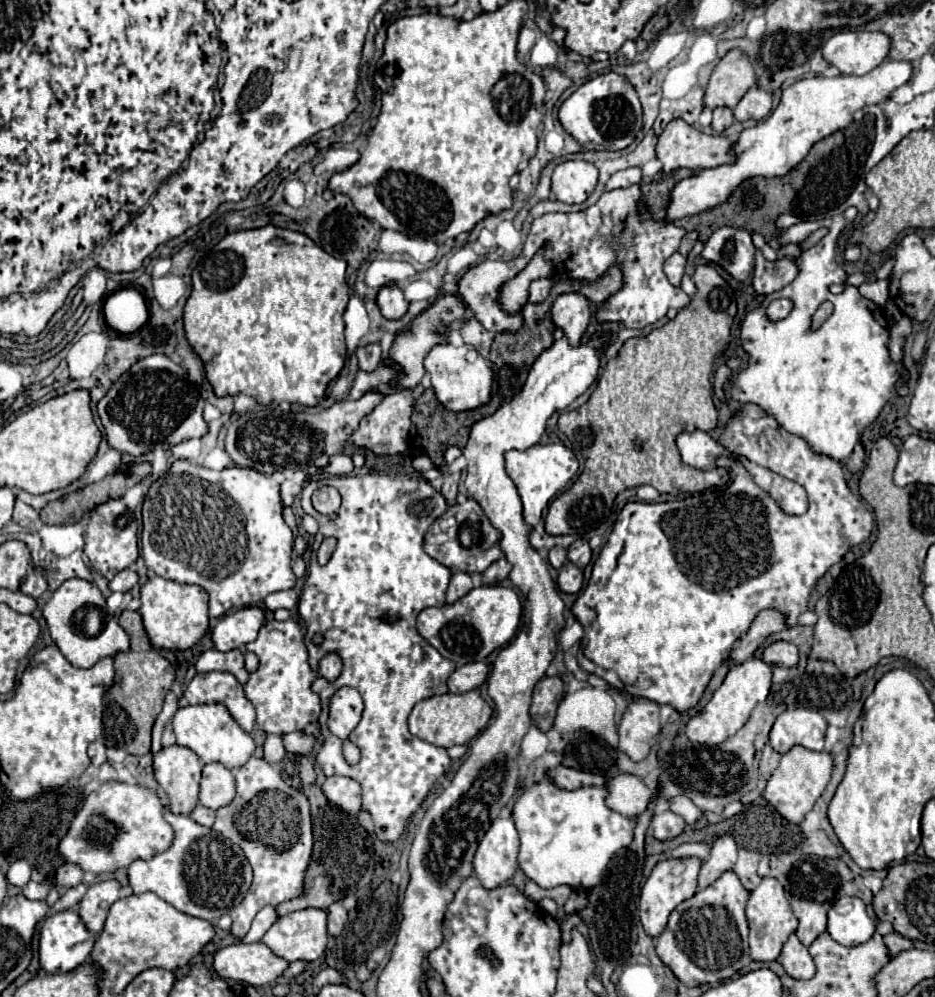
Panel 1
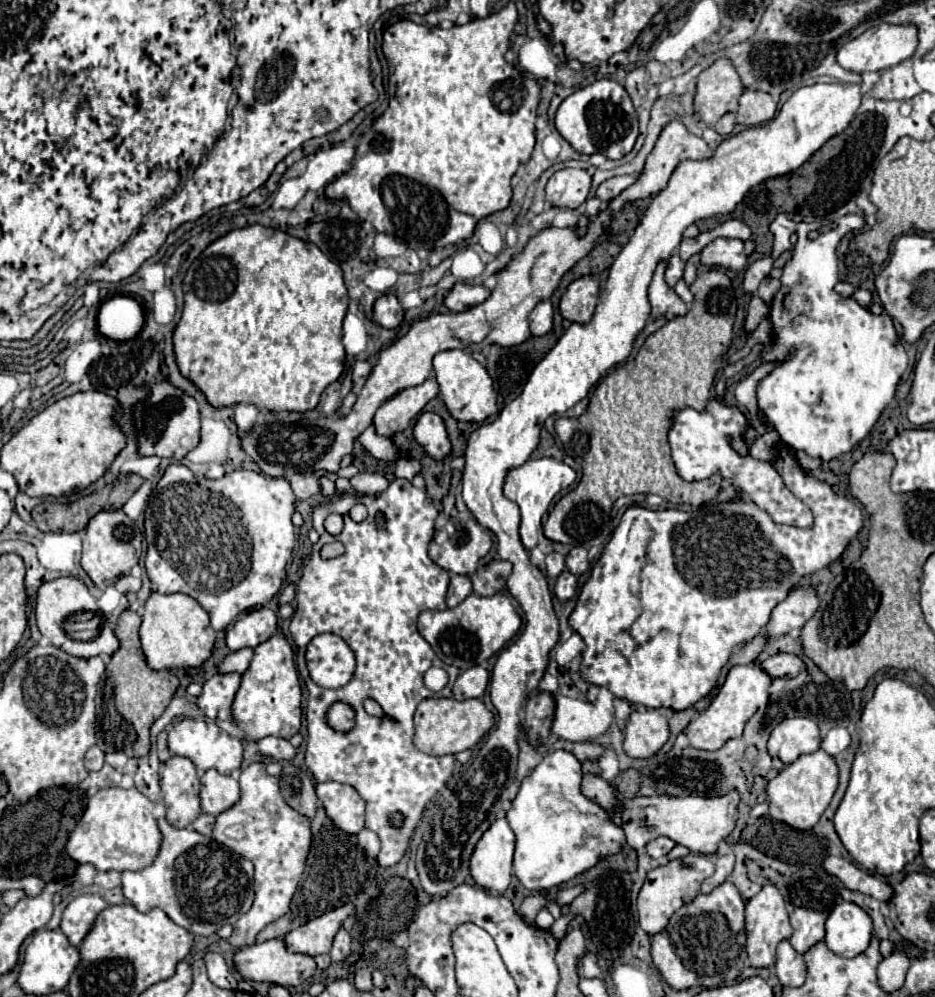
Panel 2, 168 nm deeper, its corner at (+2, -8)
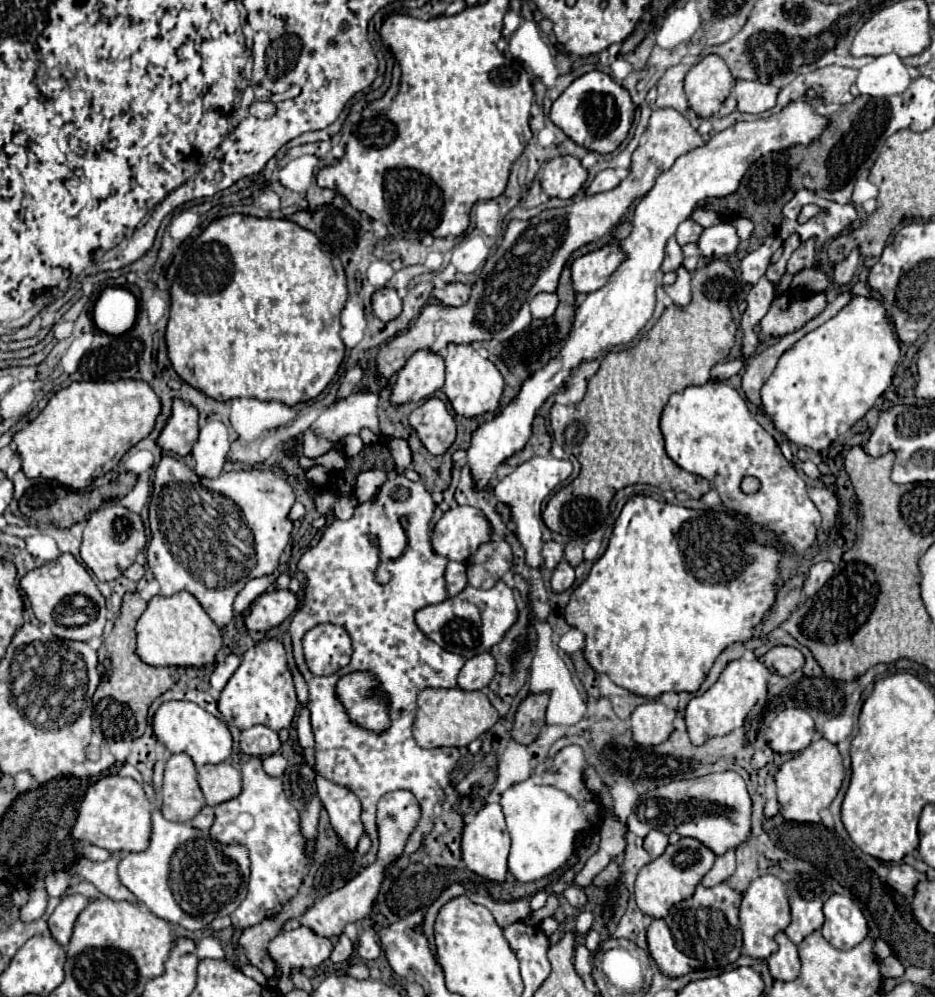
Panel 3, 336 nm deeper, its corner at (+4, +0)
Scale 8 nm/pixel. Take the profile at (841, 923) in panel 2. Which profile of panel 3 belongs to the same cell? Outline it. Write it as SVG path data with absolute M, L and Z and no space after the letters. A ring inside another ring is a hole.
M833 894L823 904L823 914L825 924L821 928L821 934L831 946L839 950L851 950L867 936L867 920L851 898Z

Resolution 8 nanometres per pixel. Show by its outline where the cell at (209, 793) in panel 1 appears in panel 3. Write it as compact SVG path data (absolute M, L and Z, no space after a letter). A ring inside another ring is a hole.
M205 764L199 768L199 786L207 806L217 806L241 794L241 774L231 764Z

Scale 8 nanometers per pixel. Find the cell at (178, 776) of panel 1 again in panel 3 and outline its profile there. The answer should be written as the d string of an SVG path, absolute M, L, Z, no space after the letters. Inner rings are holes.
M173 754L165 764L165 780L163 780L163 816L173 822L189 822L197 810L205 806L205 798L197 784L195 764L187 754Z

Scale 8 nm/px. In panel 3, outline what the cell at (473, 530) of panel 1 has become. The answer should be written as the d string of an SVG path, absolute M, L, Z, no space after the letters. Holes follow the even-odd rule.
M457 506L435 524L433 550L455 562L467 558L485 542L491 540L491 524L485 514L471 506Z

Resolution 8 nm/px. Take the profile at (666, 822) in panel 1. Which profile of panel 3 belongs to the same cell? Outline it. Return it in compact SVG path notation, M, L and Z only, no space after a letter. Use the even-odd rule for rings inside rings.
M651 830L645 838L645 850L651 854L651 858L659 858L667 848L667 836L661 834L659 830Z

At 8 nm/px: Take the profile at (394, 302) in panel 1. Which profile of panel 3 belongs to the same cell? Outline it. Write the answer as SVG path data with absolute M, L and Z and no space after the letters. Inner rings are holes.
M381 288L373 294L373 312L379 320L389 322L401 314L401 298L395 288Z

